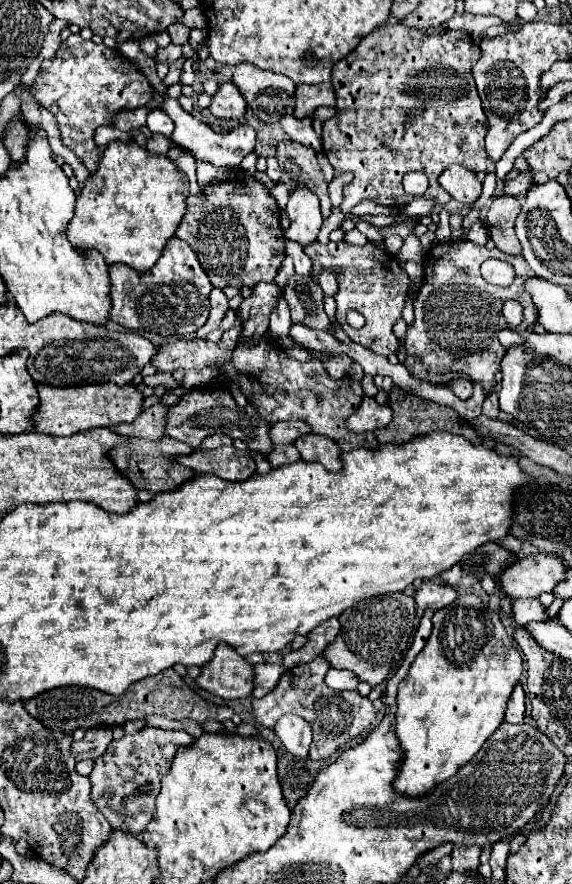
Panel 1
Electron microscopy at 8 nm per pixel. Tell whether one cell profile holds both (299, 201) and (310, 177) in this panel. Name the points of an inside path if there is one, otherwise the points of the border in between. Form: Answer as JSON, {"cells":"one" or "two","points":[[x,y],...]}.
{"cells":"two","points":[[283,211],[289,202],[290,194],[296,189],[296,186],[305,186],[318,197],[320,210],[325,221]]}

